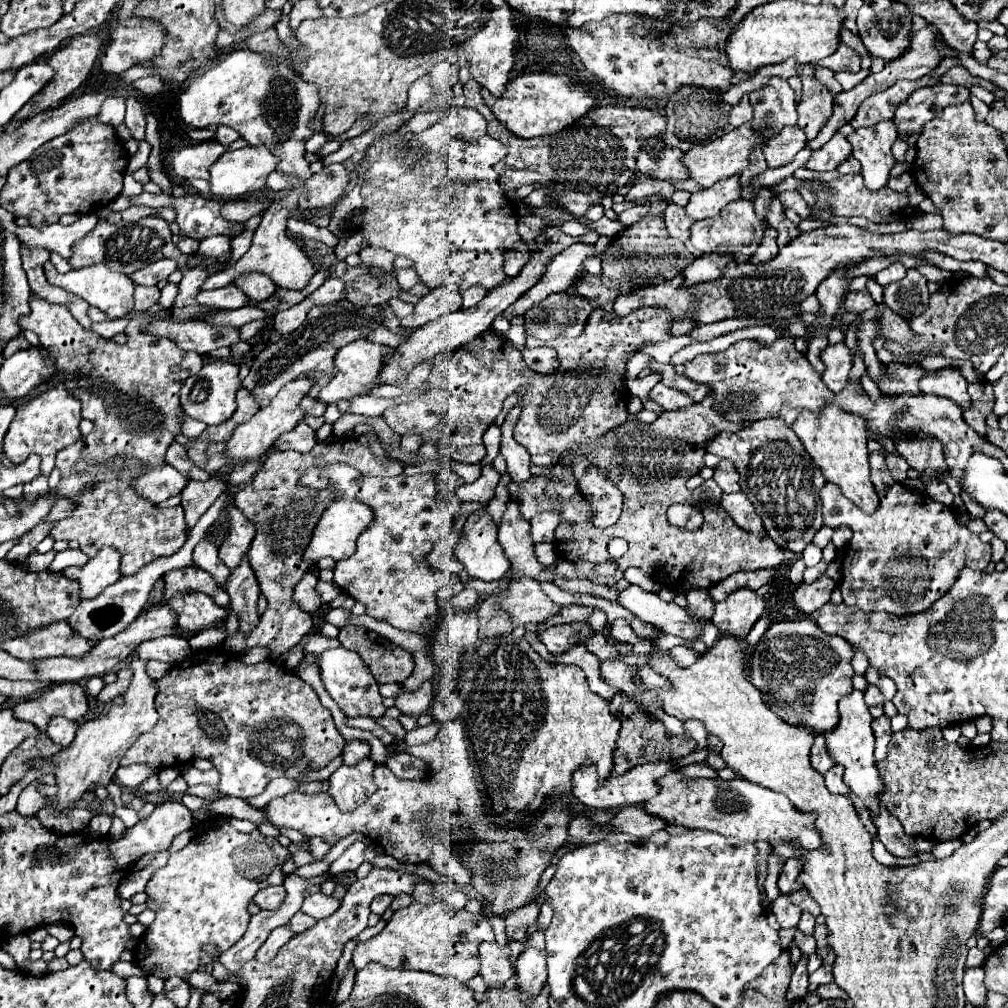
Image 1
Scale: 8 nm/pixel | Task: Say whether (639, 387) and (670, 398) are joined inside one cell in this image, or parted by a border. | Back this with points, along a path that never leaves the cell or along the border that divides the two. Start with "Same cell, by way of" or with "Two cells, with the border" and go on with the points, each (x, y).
Two cells, with the border (661, 382), (654, 385), (654, 388), (650, 391), (649, 398), (655, 404), (659, 404), (664, 411)

